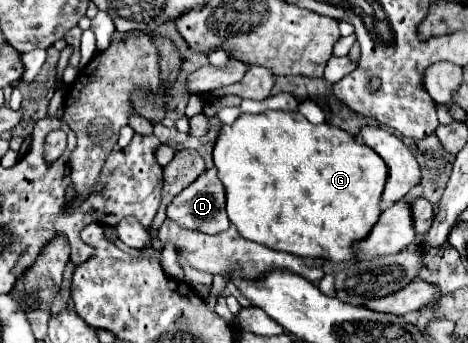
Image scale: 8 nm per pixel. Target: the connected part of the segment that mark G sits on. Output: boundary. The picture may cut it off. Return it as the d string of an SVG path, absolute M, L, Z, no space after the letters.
M266 110L262 114L242 114L234 124L230 124L230 126L222 124L216 144L214 144L214 164L218 168L218 178L226 188L228 218L238 228L240 236L244 236L246 240L252 240L256 244L264 244L272 250L290 252L290 254L302 256L302 258L322 258L322 260L330 260L330 262L348 262L354 258L352 242L366 238L368 232L372 230L372 226L376 224L376 220L380 216L380 194L384 190L386 176L388 176L388 168L384 166L384 162L380 162L380 156L374 150L368 150L368 146L360 144L348 132L340 130L338 126L326 124L326 122L312 124L300 112L280 112L280 110Z

